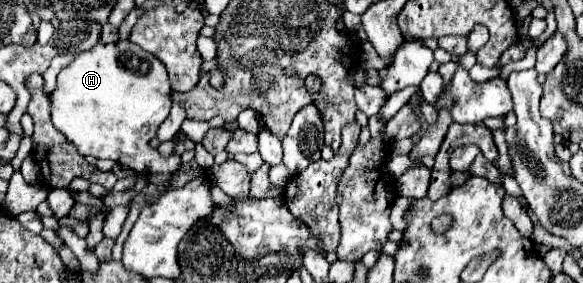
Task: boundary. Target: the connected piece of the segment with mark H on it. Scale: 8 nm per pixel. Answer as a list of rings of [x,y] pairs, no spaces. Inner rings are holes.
[[[118,40],[112,44],[96,44],[94,48],[80,52],[72,64],[68,64],[58,74],[58,88],[52,92],[52,122],[54,126],[78,148],[82,156],[110,158],[120,162],[126,168],[132,168],[140,174],[176,174],[180,168],[180,156],[172,154],[169,157],[160,156],[156,148],[150,148],[150,140],[156,136],[158,126],[170,114],[170,80],[166,66],[140,50],[130,40]],[[148,62],[148,70],[140,72],[140,64]]]

